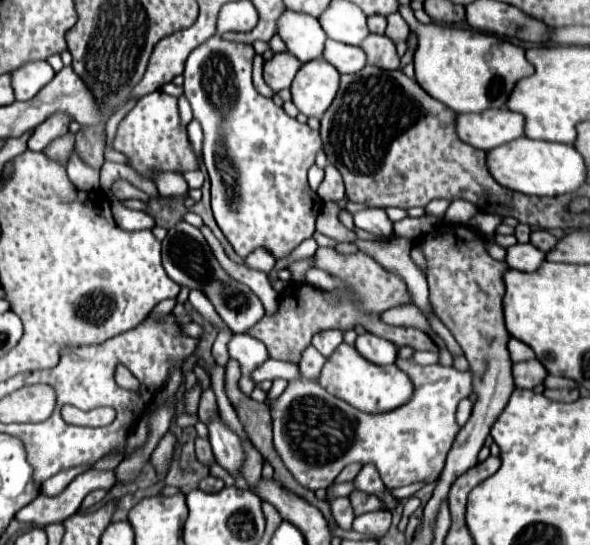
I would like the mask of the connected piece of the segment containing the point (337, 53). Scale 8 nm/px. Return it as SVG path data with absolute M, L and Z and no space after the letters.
M326 40L324 60L328 60L340 74L356 74L366 66L366 54L358 46Z

